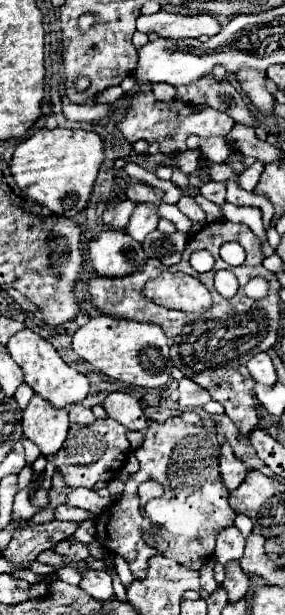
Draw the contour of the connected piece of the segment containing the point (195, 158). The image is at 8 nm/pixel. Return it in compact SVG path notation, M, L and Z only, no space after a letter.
M188 150L188 152L180 152L176 154L176 168L180 168L184 174L190 174L198 168L202 168L202 154L198 150Z

